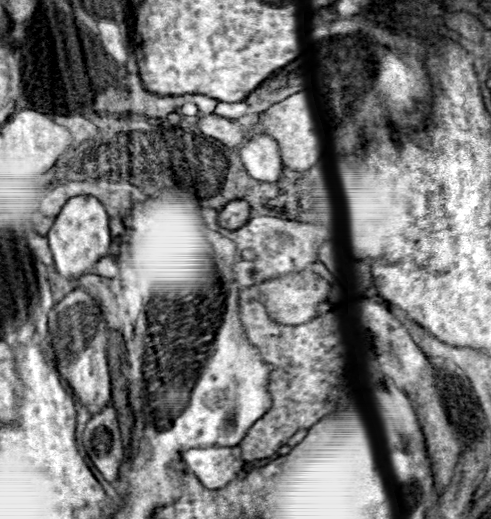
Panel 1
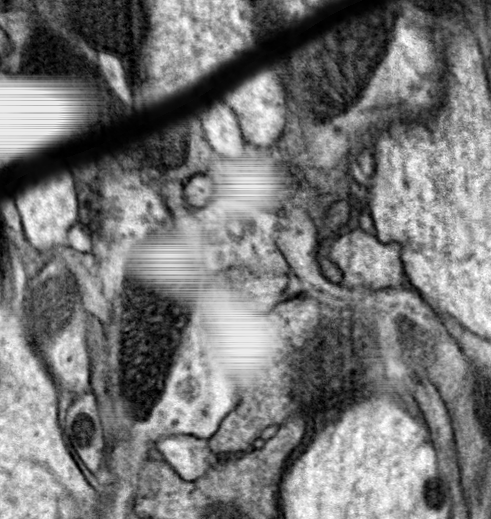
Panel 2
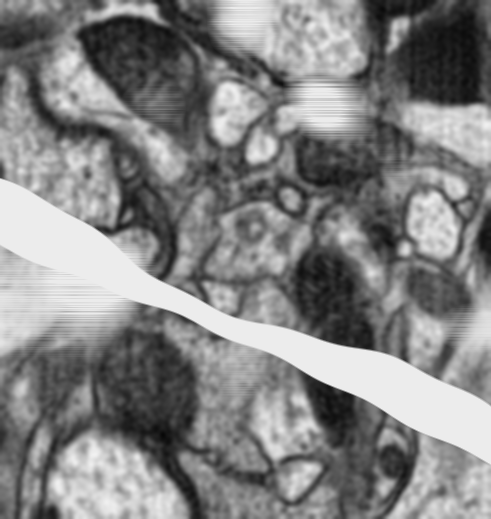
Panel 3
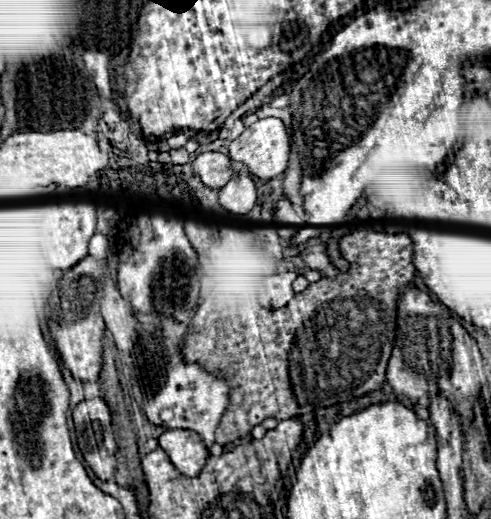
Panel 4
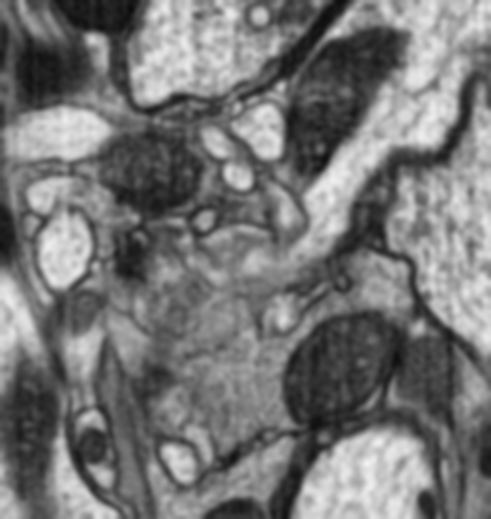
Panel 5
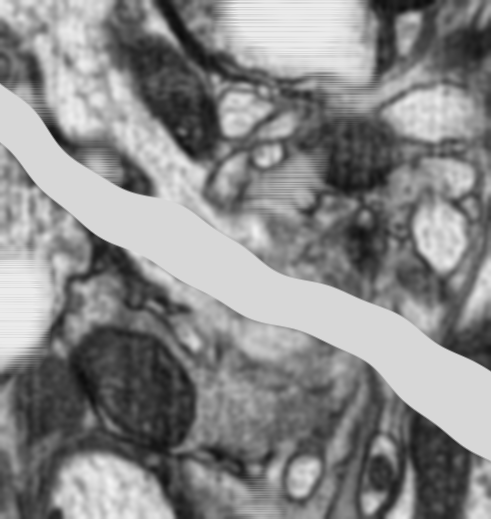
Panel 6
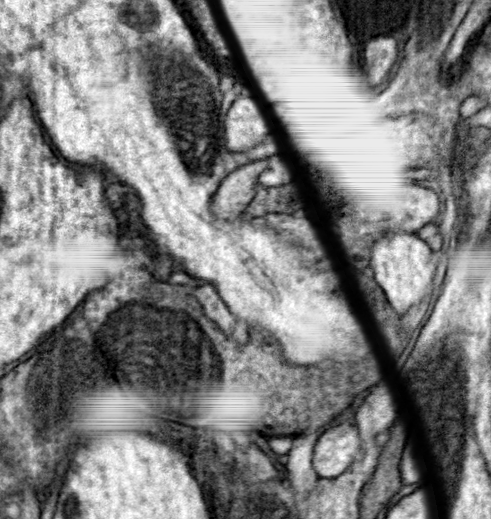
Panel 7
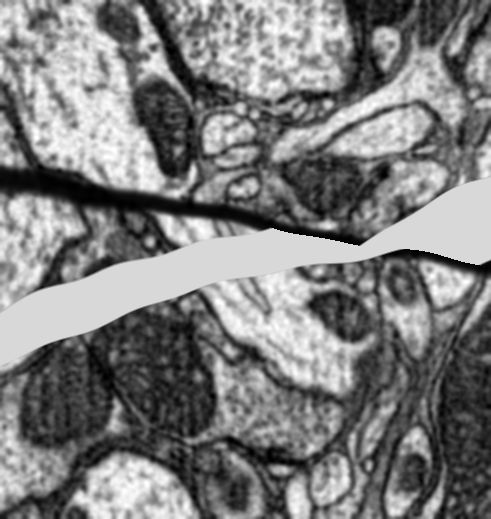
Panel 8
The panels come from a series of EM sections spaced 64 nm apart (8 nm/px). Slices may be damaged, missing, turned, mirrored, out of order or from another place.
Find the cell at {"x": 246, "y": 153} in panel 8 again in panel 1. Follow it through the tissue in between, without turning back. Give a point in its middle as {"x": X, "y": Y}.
{"x": 213, "y": 127}

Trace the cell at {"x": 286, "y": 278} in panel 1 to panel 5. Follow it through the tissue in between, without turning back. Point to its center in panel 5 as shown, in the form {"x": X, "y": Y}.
{"x": 279, "y": 315}

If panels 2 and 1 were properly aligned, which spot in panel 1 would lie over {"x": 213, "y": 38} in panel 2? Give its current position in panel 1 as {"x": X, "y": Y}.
{"x": 212, "y": 0}

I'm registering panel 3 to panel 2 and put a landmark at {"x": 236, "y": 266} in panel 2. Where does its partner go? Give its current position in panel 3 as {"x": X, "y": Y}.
{"x": 253, "y": 268}

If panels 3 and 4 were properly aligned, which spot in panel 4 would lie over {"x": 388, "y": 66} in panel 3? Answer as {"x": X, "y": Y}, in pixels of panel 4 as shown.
{"x": 107, "y": 104}

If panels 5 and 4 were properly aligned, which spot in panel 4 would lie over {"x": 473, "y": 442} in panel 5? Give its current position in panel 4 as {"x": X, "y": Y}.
{"x": 473, "y": 430}

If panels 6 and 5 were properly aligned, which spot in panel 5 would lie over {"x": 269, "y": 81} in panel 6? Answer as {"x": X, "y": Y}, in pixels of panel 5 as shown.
{"x": 231, "y": 97}

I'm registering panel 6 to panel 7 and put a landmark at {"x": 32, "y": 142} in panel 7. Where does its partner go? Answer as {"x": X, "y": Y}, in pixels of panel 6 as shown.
{"x": 10, "y": 164}

